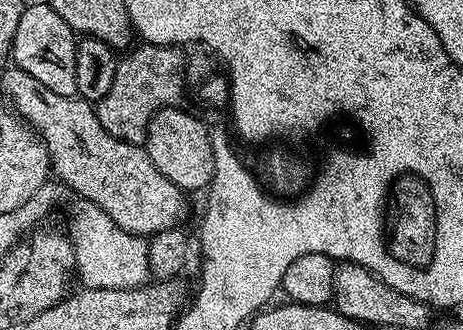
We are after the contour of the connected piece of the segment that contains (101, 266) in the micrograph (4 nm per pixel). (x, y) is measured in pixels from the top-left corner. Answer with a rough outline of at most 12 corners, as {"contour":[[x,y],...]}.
{"contour":[[74,197],[67,233],[87,290],[150,281],[148,241]]}

